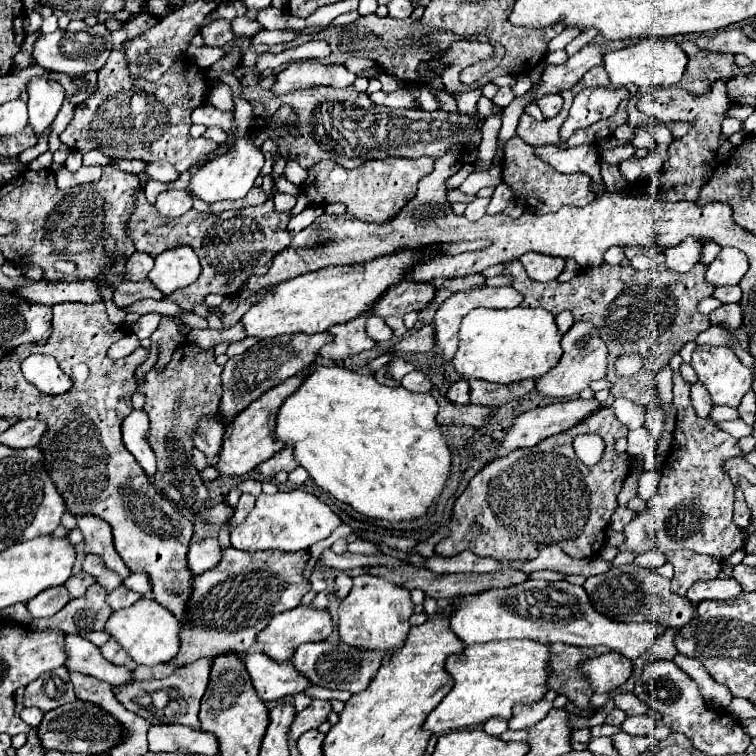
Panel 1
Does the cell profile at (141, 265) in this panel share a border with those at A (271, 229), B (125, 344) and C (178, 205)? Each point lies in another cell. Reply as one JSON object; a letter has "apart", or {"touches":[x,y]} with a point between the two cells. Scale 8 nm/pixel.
{"A":{"touches":[146,253]},"B":"apart","C":"apart"}

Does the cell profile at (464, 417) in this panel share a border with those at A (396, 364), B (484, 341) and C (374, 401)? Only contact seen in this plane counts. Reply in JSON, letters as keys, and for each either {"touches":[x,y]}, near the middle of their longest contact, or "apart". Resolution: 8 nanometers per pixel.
{"A":"apart","B":"apart","C":{"touches":[438,407]}}

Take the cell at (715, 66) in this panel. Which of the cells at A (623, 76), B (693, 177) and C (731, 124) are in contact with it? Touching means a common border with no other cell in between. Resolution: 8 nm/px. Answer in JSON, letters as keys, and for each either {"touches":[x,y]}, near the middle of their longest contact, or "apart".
{"A":{"touches":[686,62]},"B":{"touches":[705,91]},"C":"apart"}

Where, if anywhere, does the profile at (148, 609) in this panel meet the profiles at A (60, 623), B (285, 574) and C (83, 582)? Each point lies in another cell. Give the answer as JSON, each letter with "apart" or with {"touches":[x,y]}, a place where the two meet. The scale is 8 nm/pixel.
{"A":{"touches":[104,626]},"B":{"touches":[178,641]},"C":"apart"}

